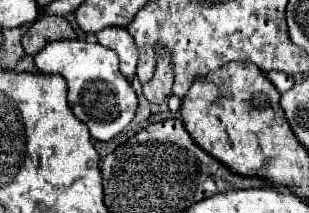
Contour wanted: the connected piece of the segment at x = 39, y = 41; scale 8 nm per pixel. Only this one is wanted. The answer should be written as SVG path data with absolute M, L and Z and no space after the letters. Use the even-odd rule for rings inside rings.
M40 16L32 24L28 34L24 34L22 46L24 46L26 54L36 56L46 46L46 42L74 40L74 38L76 38L76 32L68 24L66 18L62 18L62 16Z

